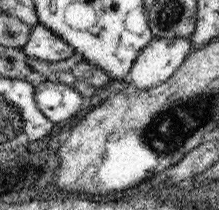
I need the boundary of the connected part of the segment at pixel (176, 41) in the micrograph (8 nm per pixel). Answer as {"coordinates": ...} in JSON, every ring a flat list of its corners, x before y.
{"coordinates":[[156,38,140,52,140,56,133,63,129,74,129,83,139,90,154,88,163,85,163,82,169,80,173,73,185,62,185,59,192,52,192,38]]}

